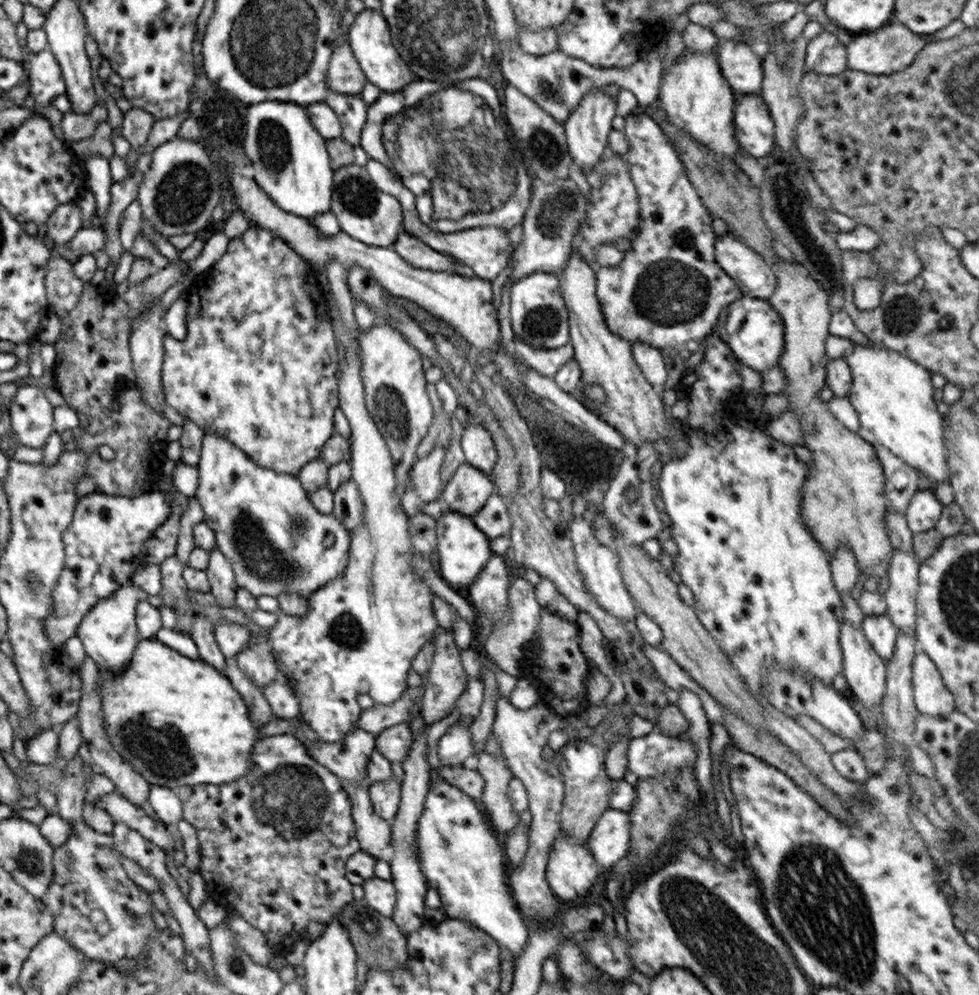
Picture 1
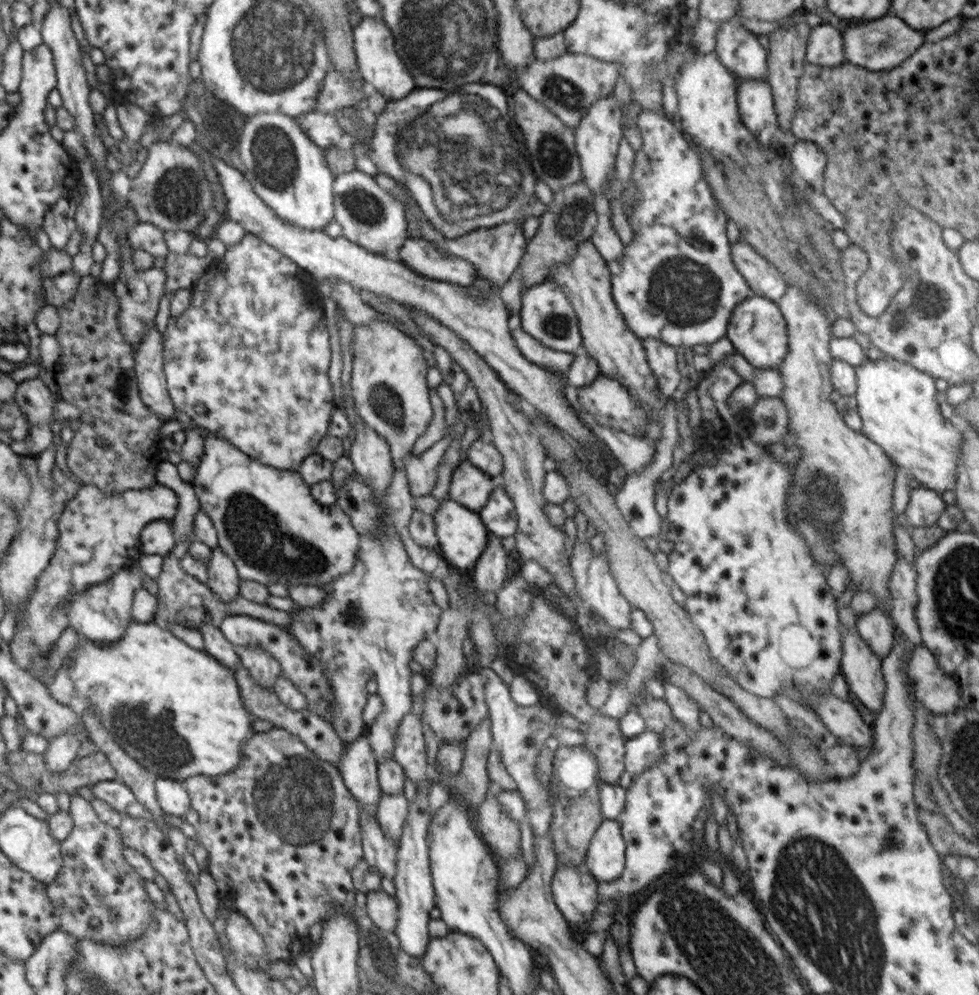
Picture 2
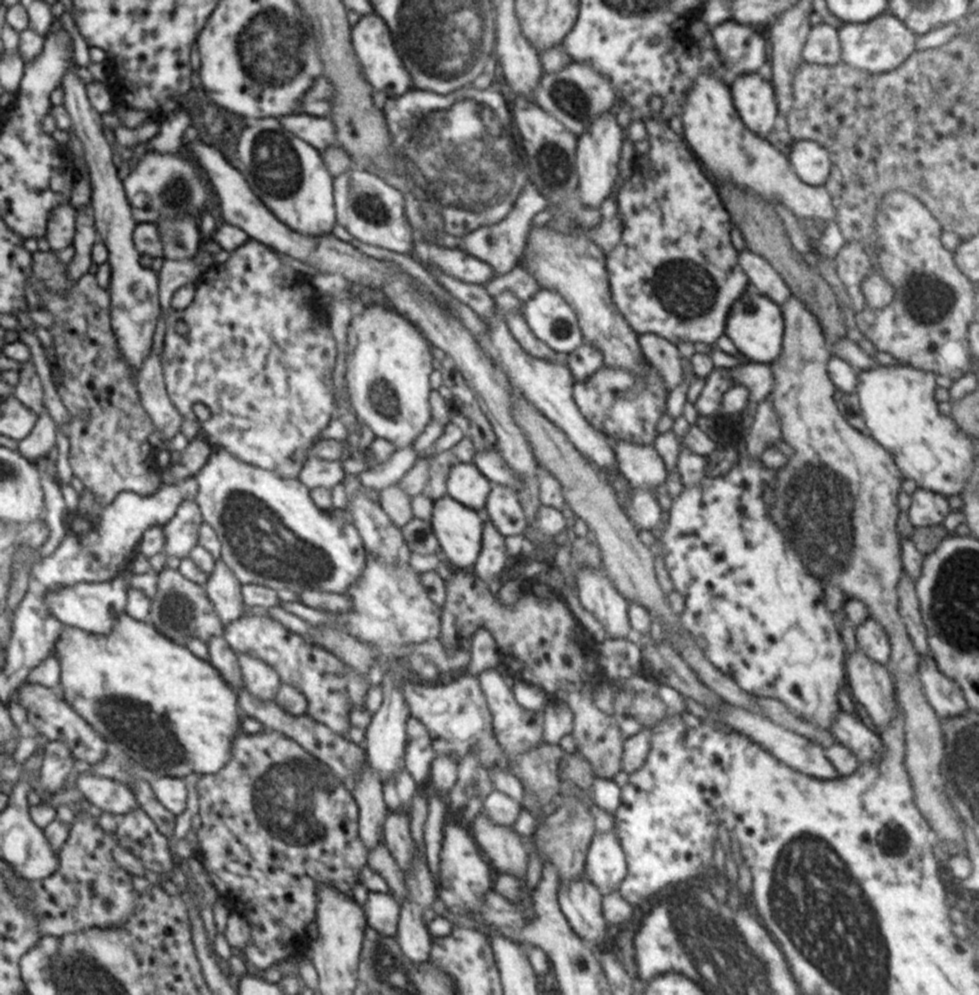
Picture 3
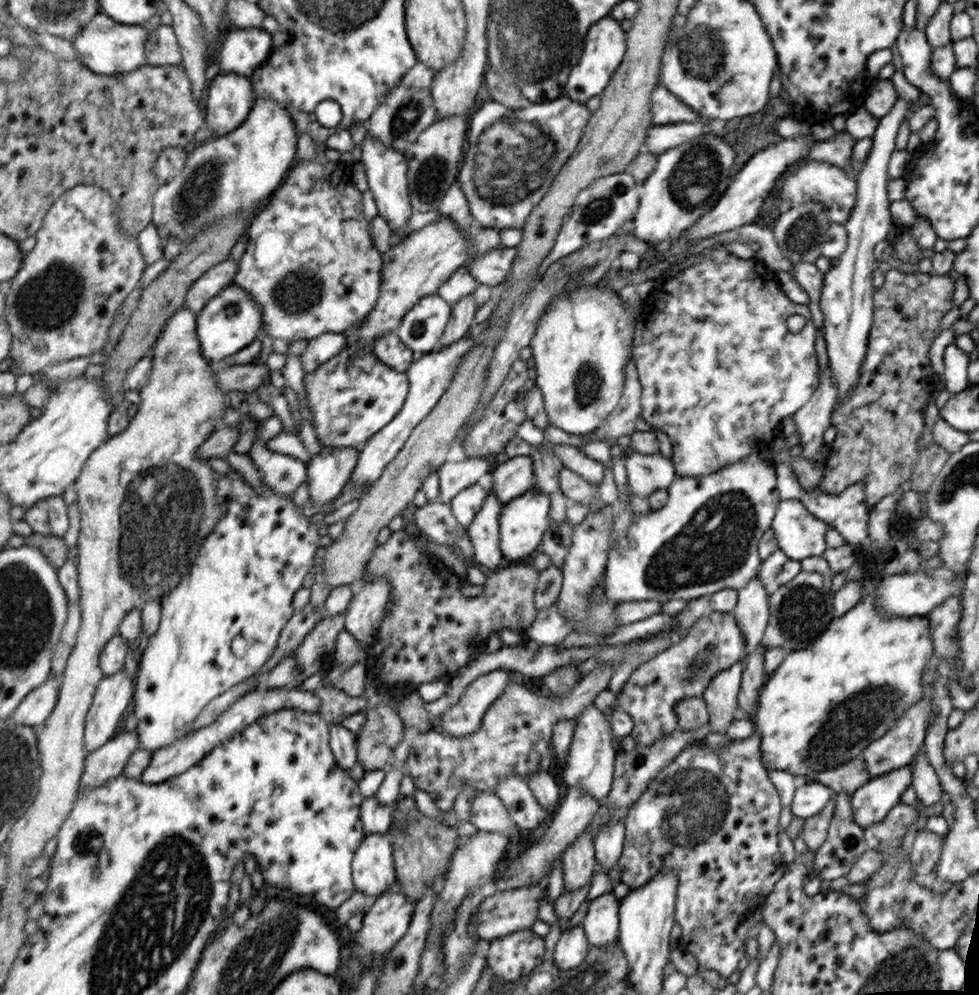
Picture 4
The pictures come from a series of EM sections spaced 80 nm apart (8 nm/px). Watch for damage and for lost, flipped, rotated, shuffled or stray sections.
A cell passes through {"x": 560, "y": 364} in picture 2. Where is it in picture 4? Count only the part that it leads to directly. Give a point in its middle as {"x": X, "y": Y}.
{"x": 461, "y": 317}

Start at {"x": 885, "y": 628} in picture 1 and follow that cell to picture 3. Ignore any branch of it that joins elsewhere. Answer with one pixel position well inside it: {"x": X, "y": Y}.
{"x": 871, "y": 637}

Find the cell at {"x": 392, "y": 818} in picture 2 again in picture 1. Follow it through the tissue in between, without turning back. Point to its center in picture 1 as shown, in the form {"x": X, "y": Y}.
{"x": 385, "y": 795}

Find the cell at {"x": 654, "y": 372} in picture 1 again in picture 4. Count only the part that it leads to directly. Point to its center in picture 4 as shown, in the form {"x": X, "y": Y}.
{"x": 320, "y": 350}

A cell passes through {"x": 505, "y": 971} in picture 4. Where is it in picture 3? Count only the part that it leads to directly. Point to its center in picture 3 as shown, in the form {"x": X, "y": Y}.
{"x": 466, "y": 955}

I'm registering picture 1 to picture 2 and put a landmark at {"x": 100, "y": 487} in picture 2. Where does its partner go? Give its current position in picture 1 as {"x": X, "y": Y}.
{"x": 100, "y": 498}

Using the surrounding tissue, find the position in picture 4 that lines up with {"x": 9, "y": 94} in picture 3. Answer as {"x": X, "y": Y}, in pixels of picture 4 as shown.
{"x": 966, "y": 98}

